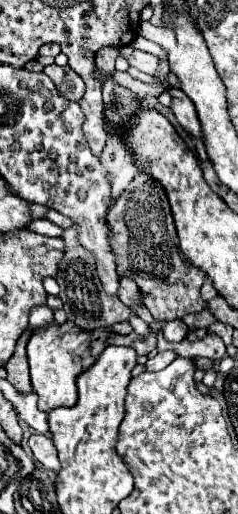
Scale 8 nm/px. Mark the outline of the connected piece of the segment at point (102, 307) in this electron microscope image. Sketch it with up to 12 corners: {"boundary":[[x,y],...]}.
{"boundary":[[64,230],[56,282],[80,330],[112,326],[130,308],[102,290],[94,256]]}

